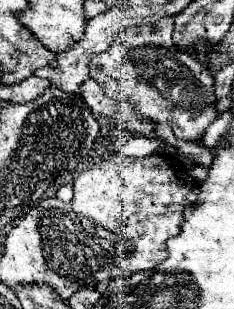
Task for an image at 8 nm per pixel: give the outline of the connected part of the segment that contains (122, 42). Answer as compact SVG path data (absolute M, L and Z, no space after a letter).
M164 17L158 21L158 29L154 29L154 25L122 29L108 51L90 57L90 77L100 83L108 97L132 103L142 115L156 123L170 123L176 139L198 141L206 127L218 119L214 105L214 79L200 63L202 59L206 61L206 55L194 59L192 55L174 51L172 23L174 17Z

